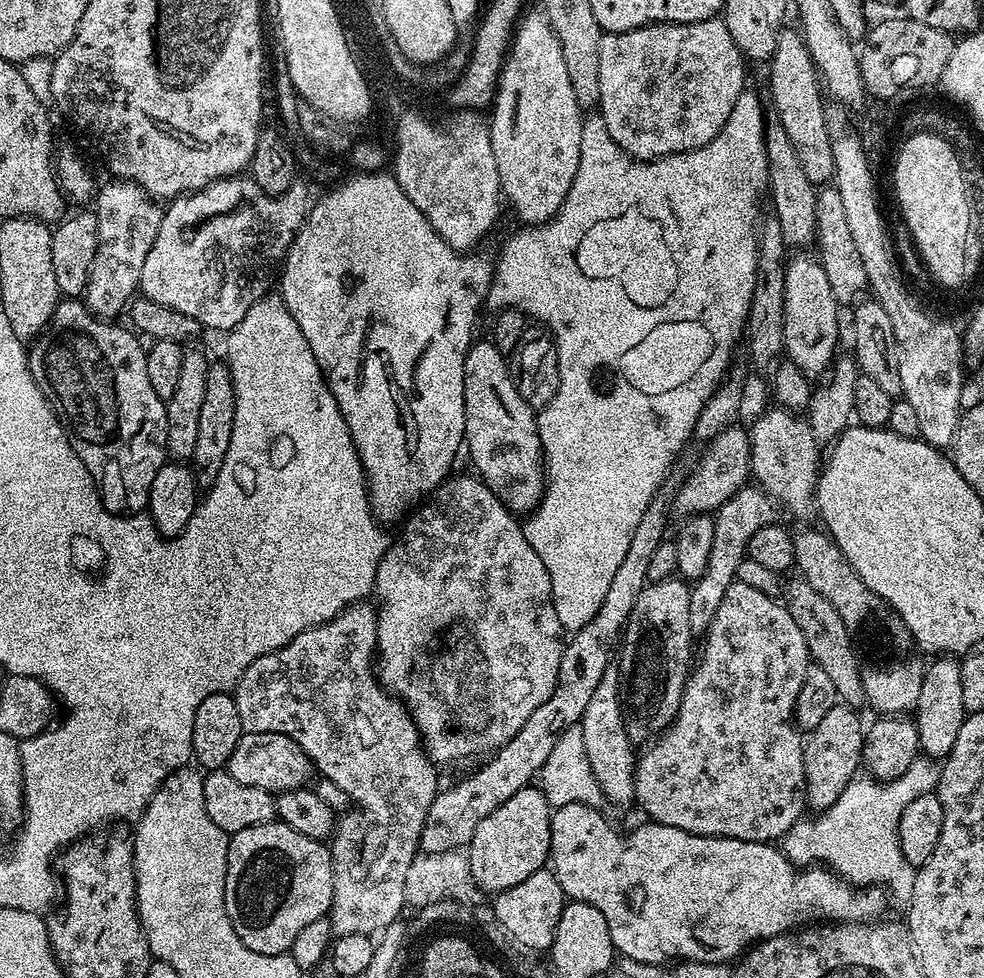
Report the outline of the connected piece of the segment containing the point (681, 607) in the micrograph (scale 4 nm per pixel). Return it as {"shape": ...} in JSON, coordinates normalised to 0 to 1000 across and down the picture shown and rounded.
{"shape":[[[684,591],[682,593],[664,593],[654,598],[652,607],[648,607],[648,611],[644,616],[644,624],[638,629],[638,636],[634,640],[632,653],[628,658],[628,682],[630,685],[630,711],[634,721],[634,741],[636,742],[636,751],[642,756],[643,762],[654,763],[664,755],[671,752],[672,748],[683,741],[684,736],[687,735],[691,719],[695,713],[695,699],[699,696],[701,690],[701,678],[699,674],[703,671],[703,630],[705,630],[705,623],[701,621],[702,600],[694,592]]]}

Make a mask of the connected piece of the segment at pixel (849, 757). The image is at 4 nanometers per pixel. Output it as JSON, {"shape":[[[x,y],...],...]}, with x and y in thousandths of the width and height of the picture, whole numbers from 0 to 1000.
{"shape":[[[857,718],[851,719],[850,724],[840,728],[839,734],[835,734],[835,738],[820,749],[817,759],[817,813],[820,825],[826,831],[836,832],[840,826],[848,824],[848,820],[852,820],[852,812],[856,812],[856,808],[860,808],[862,801],[870,797],[875,788],[880,744],[877,739],[874,741],[874,731],[871,725]]]}

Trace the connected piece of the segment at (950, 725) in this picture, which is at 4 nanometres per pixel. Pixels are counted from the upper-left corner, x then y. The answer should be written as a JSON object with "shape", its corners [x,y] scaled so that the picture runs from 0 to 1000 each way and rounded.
{"shape":[[[955,669],[948,675],[951,676],[944,678],[939,684],[929,739],[933,746],[936,770],[948,778],[955,779],[965,771],[965,767],[970,767],[970,759],[974,756],[974,746],[978,746],[982,729],[978,720],[976,675],[967,669]]]}

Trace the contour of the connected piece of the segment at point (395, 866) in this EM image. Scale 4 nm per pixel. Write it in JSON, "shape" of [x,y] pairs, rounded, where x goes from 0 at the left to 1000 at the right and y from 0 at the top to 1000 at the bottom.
{"shape":[[[363,616],[357,618],[355,622],[350,622],[339,632],[331,636],[321,638],[317,642],[307,644],[307,648],[300,650],[291,661],[278,665],[274,669],[266,669],[266,673],[258,673],[254,681],[246,689],[246,693],[240,699],[238,711],[242,722],[242,734],[246,734],[246,742],[249,748],[274,747],[278,751],[289,751],[297,753],[299,759],[310,768],[310,771],[317,777],[318,786],[328,797],[339,800],[339,804],[352,808],[356,812],[360,825],[357,829],[349,831],[340,839],[339,850],[335,856],[336,890],[338,891],[338,913],[336,915],[336,926],[334,928],[333,940],[335,943],[338,958],[351,957],[352,955],[368,954],[370,956],[381,956],[390,951],[396,945],[401,944],[405,935],[413,926],[411,905],[417,883],[422,879],[427,871],[427,854],[433,840],[433,832],[437,832],[437,824],[441,820],[445,809],[443,803],[443,789],[435,770],[429,760],[429,754],[419,737],[419,729],[416,728],[414,720],[410,716],[398,711],[391,706],[381,686],[380,672],[382,666],[382,627],[383,623],[372,618],[374,616]]]}

